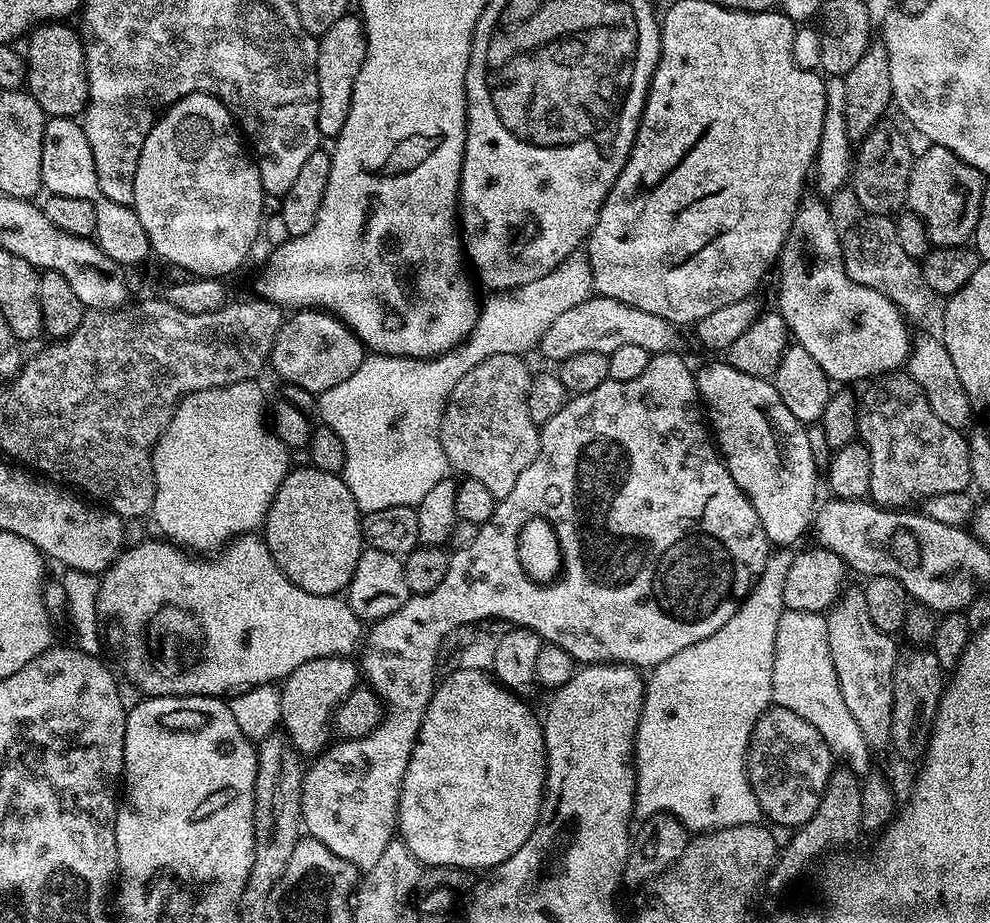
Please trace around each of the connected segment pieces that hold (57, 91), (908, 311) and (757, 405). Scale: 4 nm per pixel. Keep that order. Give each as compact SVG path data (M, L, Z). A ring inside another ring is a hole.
M49 22L32 29L27 37L26 91L42 106L45 117L79 117L88 104L88 75L80 33L68 22Z
M861 215L861 220L842 236L844 245L844 265L846 274L854 282L862 286L870 286L878 290L890 302L897 304L905 317L920 316L934 301L930 286L926 286L926 278L922 274L920 264L898 243L895 219L888 216Z
M725 361L698 370L696 386L701 401L710 408L708 420L721 457L754 506L769 543L796 545L807 532L817 503L819 469L810 451L807 427L779 398L775 383L735 370Z

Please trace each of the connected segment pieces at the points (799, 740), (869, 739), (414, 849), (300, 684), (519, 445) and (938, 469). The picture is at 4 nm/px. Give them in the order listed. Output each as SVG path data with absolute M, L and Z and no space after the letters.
M775 706L767 708L762 718L758 718L744 761L754 798L758 798L761 813L767 819L769 816L773 825L806 823L818 810L818 802L834 771L834 757L822 734L806 718L798 718L794 710Z
M849 587L826 613L828 645L846 707L850 709L854 722L858 722L858 730L862 730L869 749L876 750L883 744L885 747L892 738L892 679L898 651L896 652L896 644L892 641L895 639L889 633L878 630L878 626L874 626L863 591L859 587L851 588Z
M461 666L457 672L451 672L437 683L430 702L426 706L426 714L422 718L422 726L418 730L418 738L414 742L414 750L410 754L410 766L406 766L406 778L400 791L400 805L396 815L398 836L410 846L410 854L419 860L421 865L430 868L484 868L491 870L506 862L526 838L536 828L540 820L540 808L544 804L544 785L548 779L548 755L544 749L544 729L539 715L535 716L517 693L508 691L499 680L493 678L487 671L479 672L476 668Z
M327 656L302 662L279 685L280 724L288 743L304 758L315 758L329 747L330 721L339 706L358 687L358 664L347 656Z
M494 354L494 358L486 358L486 362L478 362L458 386L448 399L448 405L442 418L440 427L440 437L442 438L442 450L446 454L449 465L456 468L461 473L461 477L482 482L490 494L494 494L496 501L506 498L510 490L514 490L514 485L518 482L518 477L534 458L540 449L540 430L541 425L530 418L530 410L526 406L526 394L530 390L533 369L528 369L528 364L523 355L514 354Z
M888 374L872 386L858 400L858 440L870 450L868 496L872 503L884 509L904 510L938 494L965 491L972 484L965 433L946 426L946 422L930 410L926 394L912 376Z

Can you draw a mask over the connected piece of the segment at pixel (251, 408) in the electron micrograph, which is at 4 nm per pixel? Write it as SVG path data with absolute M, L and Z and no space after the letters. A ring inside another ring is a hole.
M243 380L230 386L221 388L211 388L201 392L191 392L176 405L176 412L172 416L172 421L168 429L156 447L152 450L152 469L156 475L156 497L151 515L156 516L156 524L160 527L159 535L167 538L171 543L187 550L192 554L215 554L225 547L229 542L236 539L237 536L252 534L263 525L264 516L270 510L274 494L278 486L283 482L284 476L290 470L288 456L290 449L276 437L272 431L269 421L266 419L266 404L264 408L264 392L259 388L256 380Z

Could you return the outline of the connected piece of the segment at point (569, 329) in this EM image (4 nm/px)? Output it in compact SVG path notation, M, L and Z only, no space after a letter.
M593 294L586 302L578 302L578 306L564 311L553 322L550 330L546 330L546 334L540 339L538 352L553 362L583 352L597 352L607 356L621 346L642 346L653 354L671 352L677 347L676 332L677 325L671 324L666 318L658 318L658 314L649 314L646 310L638 310L638 306L626 306L626 302Z

